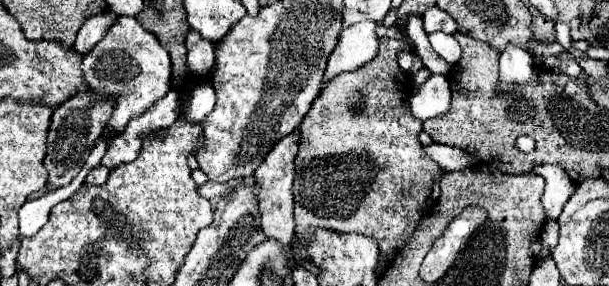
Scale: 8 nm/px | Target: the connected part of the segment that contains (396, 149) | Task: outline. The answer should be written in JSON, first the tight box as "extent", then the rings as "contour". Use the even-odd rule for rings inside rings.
{"extent":[293,38,441,266],"contour":[[[381,38],[381,50],[377,54],[377,58],[373,58],[373,62],[367,62],[365,66],[361,66],[361,70],[357,72],[345,72],[345,74],[339,74],[337,78],[333,78],[329,82],[329,86],[325,86],[319,94],[319,98],[313,102],[311,110],[307,112],[307,116],[303,118],[301,122],[301,130],[305,130],[305,142],[301,142],[299,146],[299,154],[295,158],[295,182],[293,182],[293,196],[295,196],[295,240],[293,242],[299,242],[301,248],[293,248],[293,256],[295,256],[295,264],[293,266],[301,266],[303,262],[305,264],[311,264],[311,258],[309,254],[305,252],[305,246],[313,240],[313,232],[317,228],[323,228],[323,230],[333,230],[333,232],[339,232],[339,234],[363,234],[363,236],[369,236],[373,240],[377,240],[379,244],[379,256],[381,258],[387,258],[387,260],[393,260],[401,248],[405,246],[405,242],[409,240],[409,236],[415,232],[419,220],[423,218],[423,202],[429,198],[431,194],[431,186],[435,180],[441,178],[441,168],[437,166],[437,162],[433,162],[431,158],[425,158],[421,154],[421,142],[419,142],[419,132],[421,132],[421,122],[417,122],[417,118],[413,118],[413,114],[409,114],[409,94],[411,94],[411,88],[413,88],[413,78],[409,74],[405,74],[399,66],[397,66],[397,50],[401,50],[401,46],[405,46],[405,50],[411,50],[411,46],[403,40],[387,40],[387,38]]]}

